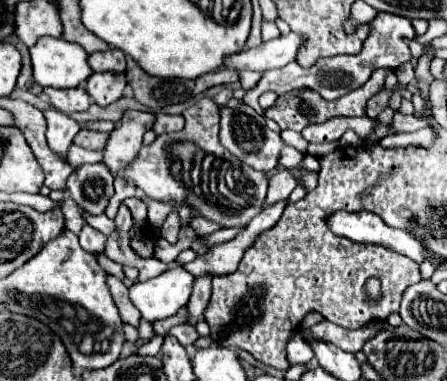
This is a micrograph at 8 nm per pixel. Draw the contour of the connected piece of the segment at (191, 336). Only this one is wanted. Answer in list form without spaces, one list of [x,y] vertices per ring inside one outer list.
[[[189,324],[174,326],[166,335],[175,336],[175,338],[179,340],[179,344],[183,344],[183,346],[189,346],[189,344],[193,344],[193,342],[199,338],[195,326],[189,326]]]

